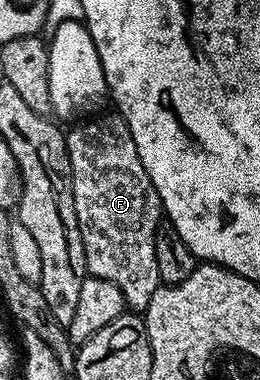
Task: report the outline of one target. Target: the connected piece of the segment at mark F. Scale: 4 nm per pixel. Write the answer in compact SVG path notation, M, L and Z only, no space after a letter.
M117 113L105 114L74 122L73 128L65 131L73 170L75 217L83 237L86 272L92 278L111 281L123 293L126 308L141 313L163 286L155 261L155 237L163 223L163 208L147 169L143 169L127 121Z

